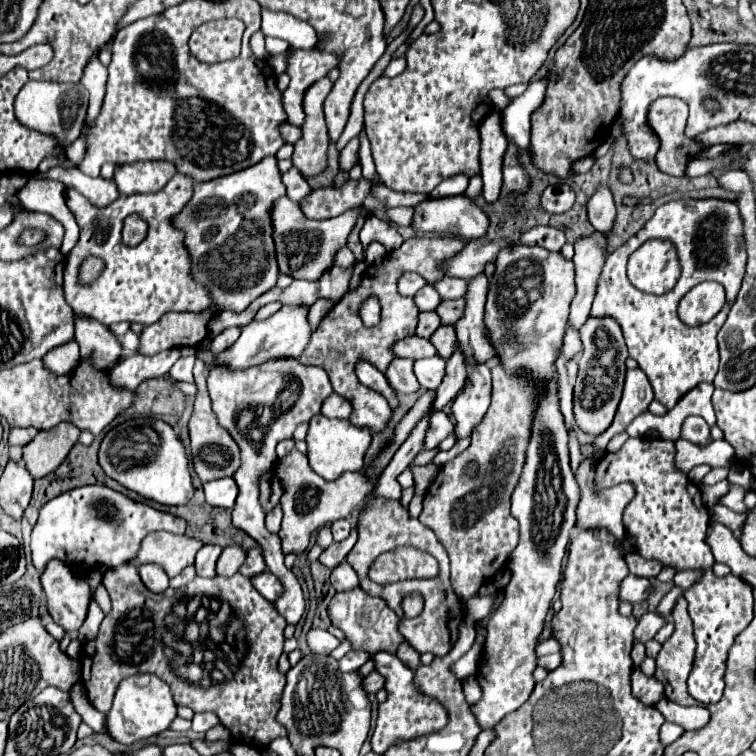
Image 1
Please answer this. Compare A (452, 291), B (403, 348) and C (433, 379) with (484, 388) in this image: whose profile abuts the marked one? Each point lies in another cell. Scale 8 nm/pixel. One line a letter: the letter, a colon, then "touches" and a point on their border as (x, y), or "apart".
A: apart
B: apart
C: apart

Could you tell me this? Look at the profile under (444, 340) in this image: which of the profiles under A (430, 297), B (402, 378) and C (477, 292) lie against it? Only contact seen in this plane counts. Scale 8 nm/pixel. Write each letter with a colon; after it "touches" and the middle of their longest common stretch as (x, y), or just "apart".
A: apart
B: apart
C: touches (455, 334)

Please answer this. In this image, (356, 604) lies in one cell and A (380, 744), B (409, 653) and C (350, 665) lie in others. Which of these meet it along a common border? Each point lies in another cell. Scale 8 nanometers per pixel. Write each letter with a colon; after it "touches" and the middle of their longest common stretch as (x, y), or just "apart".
A: touches (383, 651)
B: touches (399, 646)
C: touches (360, 649)

